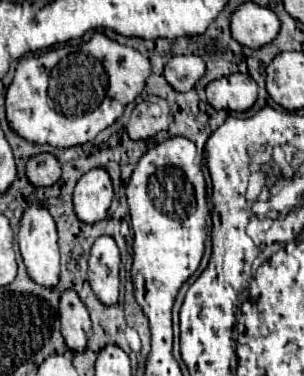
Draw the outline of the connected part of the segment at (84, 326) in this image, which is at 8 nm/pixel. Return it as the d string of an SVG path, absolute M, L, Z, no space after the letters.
M71 289L61 293L61 335L73 353L83 353L91 335L91 319L87 307L81 303L79 295Z

